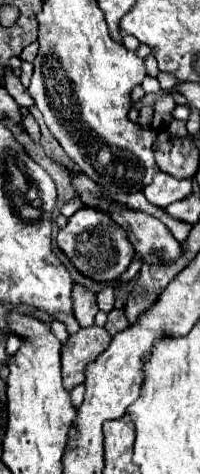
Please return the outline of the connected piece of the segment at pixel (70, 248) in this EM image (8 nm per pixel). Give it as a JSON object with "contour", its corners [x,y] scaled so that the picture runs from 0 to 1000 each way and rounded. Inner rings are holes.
{"contour":[[[405,437],[345,466],[335,475],[295,487],[285,496],[285,521],[345,542],[365,563],[495,597],[575,593],[595,580],[645,563],[645,555],[675,546],[665,517],[635,504],[635,492],[545,462],[515,445],[485,445],[465,437]]]}

